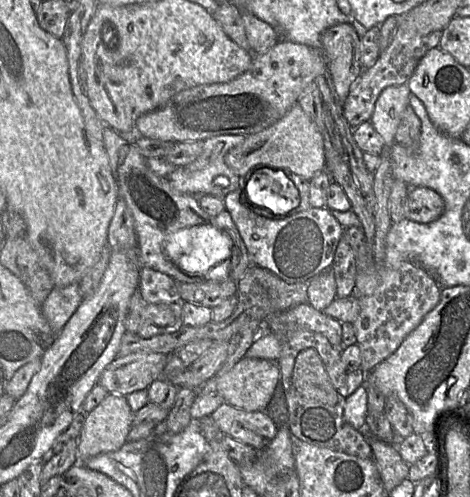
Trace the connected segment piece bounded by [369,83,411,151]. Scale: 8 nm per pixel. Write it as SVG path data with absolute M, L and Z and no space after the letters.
M408 83L402 85L392 85L386 87L380 93L375 103L374 112L369 122L382 137L385 144L385 151L388 146L392 146L393 143L395 143L395 134L401 121L402 115L409 105L410 95L411 92Z

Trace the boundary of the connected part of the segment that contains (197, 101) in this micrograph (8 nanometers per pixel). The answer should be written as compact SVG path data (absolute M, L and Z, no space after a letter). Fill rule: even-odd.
M279 40L263 54L254 55L250 68L233 80L224 83L197 85L174 95L160 108L147 112L136 121L136 128L145 138L181 143L206 140L219 135L251 135L281 120L298 103L303 89L325 68L322 48L314 49L305 44Z

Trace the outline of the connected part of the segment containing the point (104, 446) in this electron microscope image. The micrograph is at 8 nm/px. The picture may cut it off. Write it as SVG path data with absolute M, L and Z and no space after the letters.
M109 394L86 414L78 439L78 464L99 454L119 450L134 426L134 414L127 398L116 394Z

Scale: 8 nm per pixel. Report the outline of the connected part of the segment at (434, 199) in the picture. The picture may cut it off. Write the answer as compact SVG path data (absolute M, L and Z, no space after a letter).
M423 186L409 189L405 219L426 224L438 220L444 211L444 200L436 191Z

